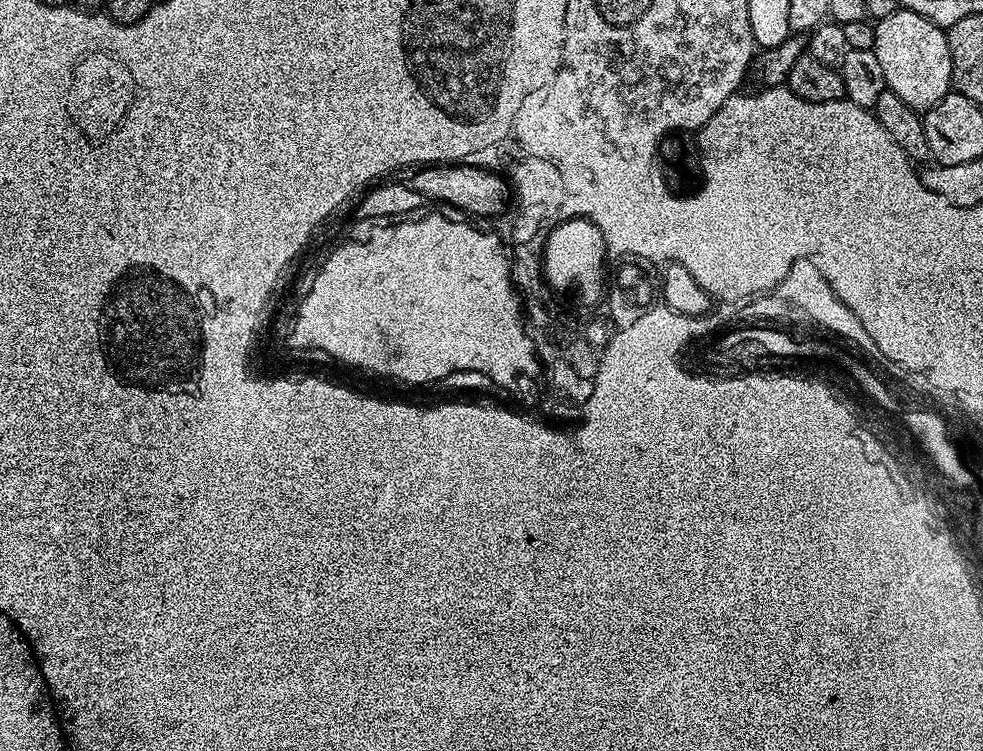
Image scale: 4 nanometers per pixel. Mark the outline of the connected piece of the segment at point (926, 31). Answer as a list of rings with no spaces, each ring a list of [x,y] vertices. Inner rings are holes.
[[[897,7],[894,14],[875,21],[874,27],[876,37],[872,51],[882,66],[887,91],[898,94],[915,112],[923,114],[933,108],[952,88],[950,46],[945,29],[922,14],[901,7]]]

